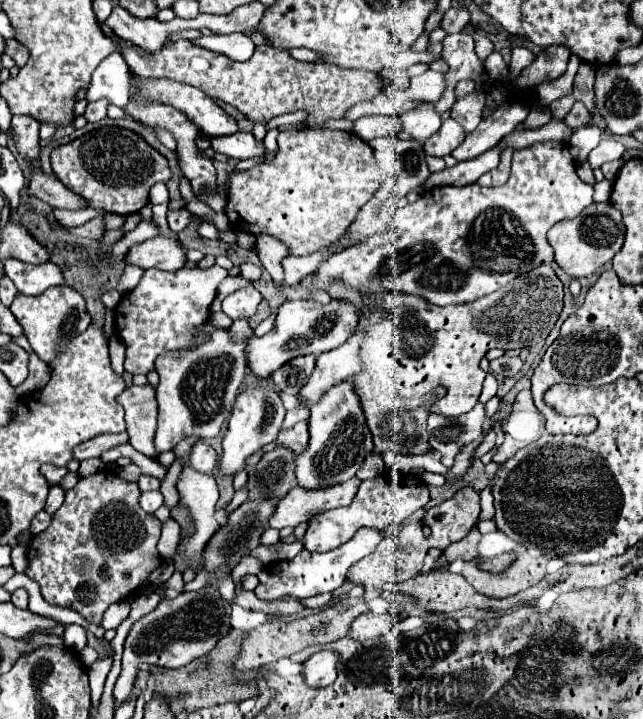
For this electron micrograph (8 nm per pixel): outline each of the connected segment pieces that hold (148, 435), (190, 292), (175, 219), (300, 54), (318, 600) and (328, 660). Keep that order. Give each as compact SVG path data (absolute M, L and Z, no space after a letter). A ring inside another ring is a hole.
M151 384L131 386L121 392L117 398L125 408L125 422L129 444L143 452L145 456L157 460L159 452L155 450L155 430L157 430L157 398Z
M221 266L201 268L181 268L175 272L165 272L157 268L145 270L137 288L127 292L121 304L115 308L115 322L119 338L127 346L125 370L131 374L147 374L159 354L185 348L193 340L201 340L205 334L195 332L195 326L205 324L210 317L209 304L217 294L217 286L223 278L229 276L229 270Z
M181 208L181 210L175 210L175 212L167 212L169 228L171 228L173 232L181 232L181 230L187 226L189 218L191 218L191 214L189 214L185 208Z
M289 48L287 52L301 62L317 62L319 60L319 54L313 54L313 50L307 50L307 48Z
M319 594L319 596L313 596L313 598L297 598L305 608L323 608L329 604L331 600L331 594Z
M321 650L317 654L313 654L307 662L305 662L305 680L309 686L329 686L331 682L335 682L337 678L337 664L339 664L339 652L333 650Z

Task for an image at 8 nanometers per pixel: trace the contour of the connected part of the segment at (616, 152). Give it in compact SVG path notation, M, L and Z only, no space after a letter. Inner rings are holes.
M601 140L601 144L591 150L587 162L595 170L595 168L601 168L601 164L605 164L609 160L619 160L623 156L623 152L625 152L623 144L619 144L615 140Z

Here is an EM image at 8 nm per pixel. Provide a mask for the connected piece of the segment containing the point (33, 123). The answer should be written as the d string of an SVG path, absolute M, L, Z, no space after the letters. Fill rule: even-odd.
M13 116L11 128L15 132L13 144L17 150L29 160L35 160L39 156L39 122L31 116Z

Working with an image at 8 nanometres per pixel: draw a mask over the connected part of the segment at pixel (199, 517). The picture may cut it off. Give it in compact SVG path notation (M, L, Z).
M187 438L187 440L181 440L177 446L175 446L175 454L181 458L183 462L183 474L177 482L177 490L179 490L179 496L181 496L181 504L185 504L191 512L191 518L195 522L195 534L191 538L181 538L181 544L185 544L185 552L183 552L183 560L187 566L191 566L193 562L197 562L201 566L201 552L205 548L205 544L209 542L209 538L213 536L213 532L219 528L219 522L215 518L215 504L219 500L219 490L217 490L217 484L215 484L215 478L211 474L201 474L201 472L195 472L195 470L189 470L187 466L187 454L191 450L191 446L197 442L197 438Z

